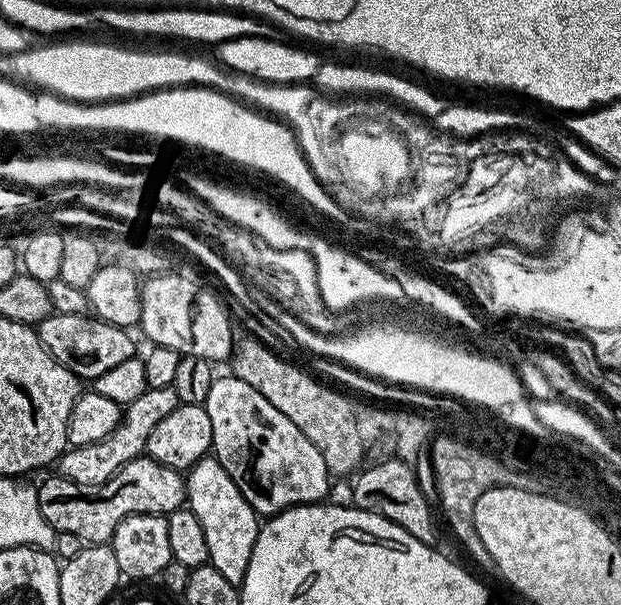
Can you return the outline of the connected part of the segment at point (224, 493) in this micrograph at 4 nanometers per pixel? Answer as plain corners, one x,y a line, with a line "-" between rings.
212,455
201,457
184,474
184,478
187,508
203,526
209,564
223,575
223,579
227,579
227,583
241,586
247,575
247,563
251,563
251,551
255,551
259,515
251,503
243,499
243,491
235,487
235,479
227,475
225,468

